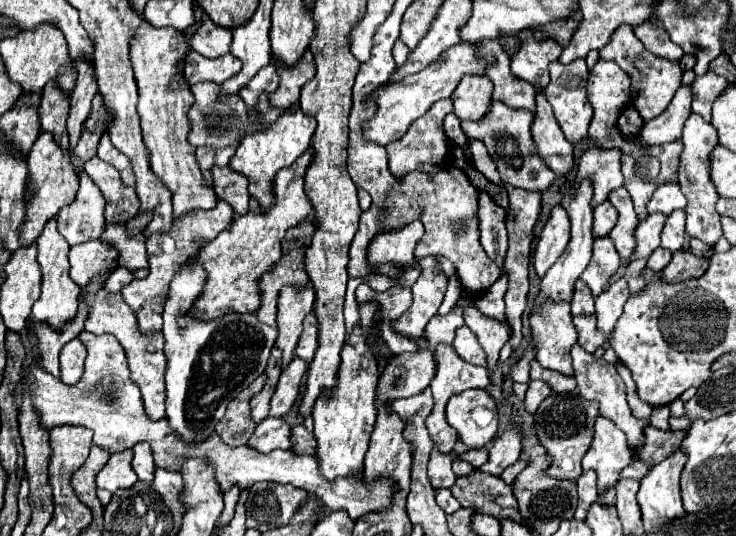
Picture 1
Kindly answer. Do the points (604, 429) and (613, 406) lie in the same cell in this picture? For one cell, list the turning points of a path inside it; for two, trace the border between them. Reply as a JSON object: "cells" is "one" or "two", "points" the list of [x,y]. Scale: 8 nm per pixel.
{"cells":"two","points":[[600,414],[615,423],[626,435],[627,443],[634,448]]}

